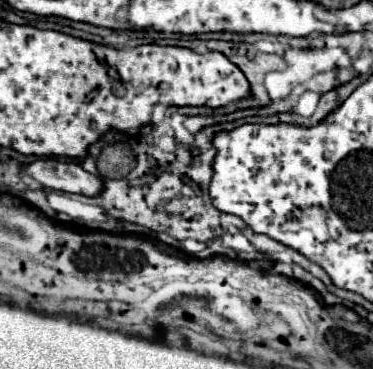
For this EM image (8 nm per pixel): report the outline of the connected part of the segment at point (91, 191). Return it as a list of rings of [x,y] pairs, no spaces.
[[[39,159],[27,165],[25,173],[47,189],[79,193],[85,197],[95,197],[105,189],[101,177],[83,171],[75,163],[59,163],[57,159]]]

